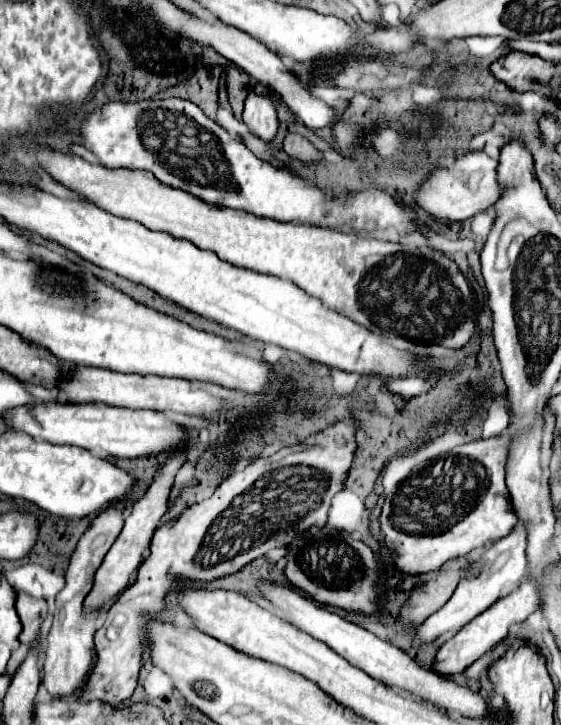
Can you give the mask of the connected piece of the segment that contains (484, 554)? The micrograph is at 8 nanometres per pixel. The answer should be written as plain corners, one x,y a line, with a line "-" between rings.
519,522
511,534
507,534
505,538
493,542
489,548
479,552
479,558
473,562
473,566
479,568
479,572
473,576
465,576
465,580
461,580
461,584
455,588
453,596
449,598
449,602
439,608
435,614
431,614
419,628
417,628
417,644
423,642
431,642
439,636
451,636
457,630
461,630
465,624
469,624
475,616
479,616
481,612
485,612
491,604
495,604
499,600
499,594
505,586
517,584
525,574
527,574
527,556
525,556
525,548
527,548
527,532
525,526

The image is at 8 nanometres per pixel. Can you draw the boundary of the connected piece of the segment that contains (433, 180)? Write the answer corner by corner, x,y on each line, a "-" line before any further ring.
483,152
463,154
449,168
437,168
417,190
417,204
441,220
465,220
475,216
477,212
493,206
501,194
503,186
497,180
497,160
489,158

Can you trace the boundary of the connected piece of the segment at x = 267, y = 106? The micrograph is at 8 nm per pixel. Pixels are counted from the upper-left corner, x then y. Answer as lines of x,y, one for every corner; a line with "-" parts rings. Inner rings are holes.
249,92
247,100
245,100
243,122
261,140
265,140
265,142
273,140
273,136
277,132
277,126
279,126
279,120
277,120
275,104
273,104
273,100
271,100
271,96
267,92
265,94

